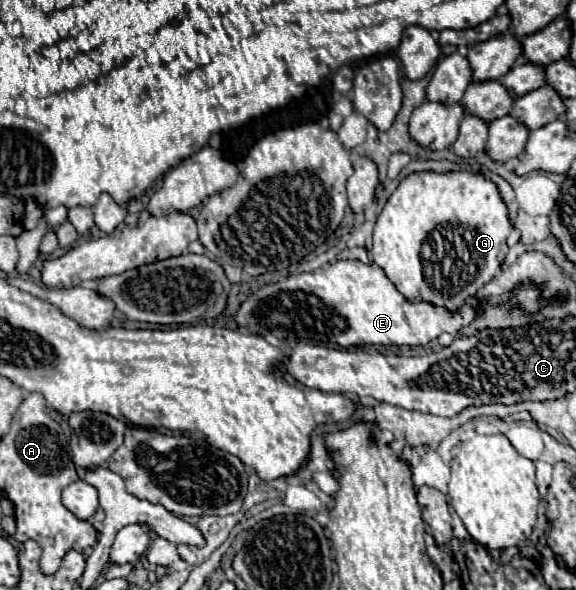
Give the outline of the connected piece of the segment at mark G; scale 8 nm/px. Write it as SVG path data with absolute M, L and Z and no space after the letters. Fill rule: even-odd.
M432 171L412 173L400 181L398 189L390 195L376 219L372 259L384 269L386 277L408 301L426 301L436 307L456 311L498 273L508 253L506 237L510 229L512 225L508 221L506 203L490 179L468 171L452 171L446 175Z

